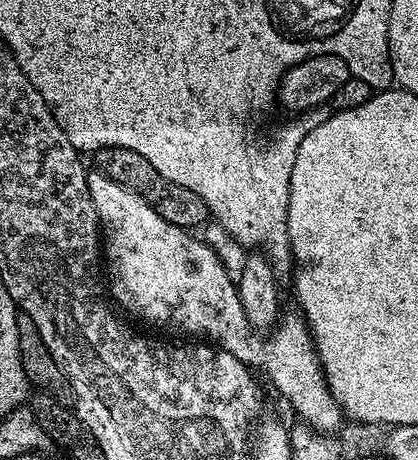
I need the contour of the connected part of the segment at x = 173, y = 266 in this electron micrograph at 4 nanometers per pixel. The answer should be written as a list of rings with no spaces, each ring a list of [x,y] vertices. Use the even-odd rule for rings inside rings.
[[[90,170],[88,176],[91,205],[95,205],[97,221],[103,232],[103,259],[106,264],[109,262],[107,291],[111,299],[113,294],[112,302],[145,323],[170,327],[173,331],[182,331],[185,334],[182,336],[196,337],[198,340],[208,341],[212,346],[222,347],[224,351],[231,353],[231,357],[239,357],[239,361],[243,361],[246,367],[258,372],[261,370],[273,382],[274,389],[293,406],[294,413],[301,418],[298,420],[318,433],[336,432],[342,426],[343,412],[327,385],[321,358],[313,344],[313,334],[304,318],[297,313],[285,313],[280,316],[275,329],[268,334],[255,329],[247,313],[243,313],[243,305],[239,305],[236,282],[227,275],[227,269],[204,239],[192,230],[171,225],[171,221],[163,221],[157,208],[143,201],[143,197],[138,194],[131,193],[131,189],[123,189],[123,185],[111,181],[111,177],[107,177],[102,171]]]

